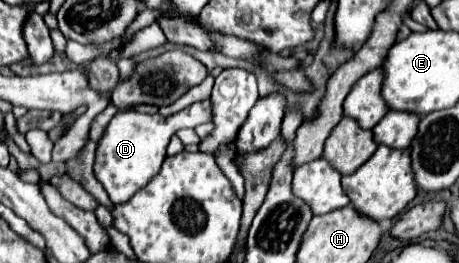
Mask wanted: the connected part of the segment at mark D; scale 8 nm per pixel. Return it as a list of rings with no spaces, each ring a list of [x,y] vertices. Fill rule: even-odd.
[[[208,99],[194,103],[170,117],[162,117],[160,113],[156,115],[142,115],[130,109],[120,109],[120,113],[110,121],[106,127],[98,151],[96,151],[96,163],[94,163],[94,173],[96,179],[104,185],[106,193],[110,193],[112,203],[124,203],[128,201],[152,175],[156,175],[162,167],[162,161],[166,157],[166,145],[170,137],[184,127],[196,127],[202,123],[208,123],[212,113],[208,107]]]

